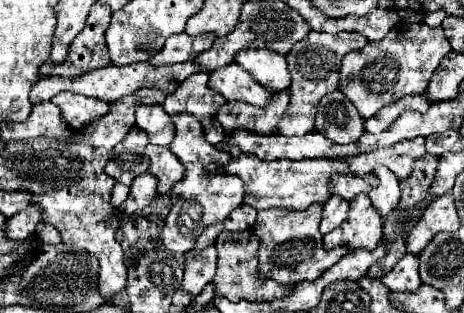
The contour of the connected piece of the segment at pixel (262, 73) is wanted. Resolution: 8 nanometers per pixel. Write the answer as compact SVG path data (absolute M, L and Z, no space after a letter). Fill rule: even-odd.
M259 47L241 49L233 59L233 63L249 71L255 77L255 81L269 91L285 91L291 85L287 61L277 51Z

